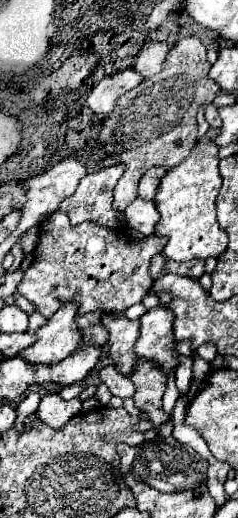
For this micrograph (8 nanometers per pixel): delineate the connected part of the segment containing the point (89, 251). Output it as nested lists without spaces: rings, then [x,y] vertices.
[[[63,212],[51,214],[39,226],[39,234],[41,238],[33,252],[33,264],[19,284],[19,294],[35,302],[37,312],[47,318],[67,302],[79,302],[79,314],[95,310],[119,314],[139,304],[149,292],[149,284],[153,284],[149,276],[151,258],[165,246],[161,236],[133,240],[123,228],[105,228],[89,222],[73,226]]]

